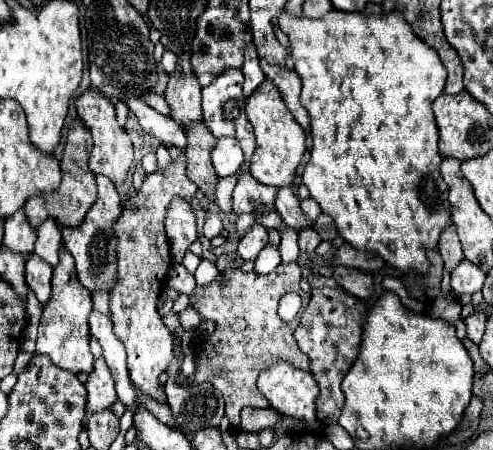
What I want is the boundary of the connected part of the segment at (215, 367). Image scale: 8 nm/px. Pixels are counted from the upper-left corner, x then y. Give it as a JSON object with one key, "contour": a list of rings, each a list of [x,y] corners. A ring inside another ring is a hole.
{"contour":[[[296,262],[280,264],[270,274],[258,274],[256,270],[244,272],[244,270],[236,268],[236,270],[228,270],[228,272],[218,274],[214,278],[214,282],[208,284],[208,286],[196,286],[194,296],[190,298],[190,306],[200,314],[202,322],[208,322],[210,320],[210,322],[216,324],[216,328],[210,334],[210,338],[198,338],[194,342],[196,370],[194,370],[194,374],[188,376],[188,384],[194,386],[194,384],[210,382],[214,388],[218,388],[224,394],[224,400],[226,400],[226,416],[230,420],[230,430],[232,432],[238,432],[238,424],[240,424],[238,414],[240,414],[240,410],[244,406],[270,408],[270,402],[256,388],[256,378],[258,378],[258,374],[260,374],[260,370],[264,366],[268,366],[272,360],[286,360],[286,362],[292,362],[294,366],[298,366],[300,370],[306,370],[306,372],[310,370],[310,362],[308,362],[306,354],[302,354],[302,350],[294,342],[294,330],[296,330],[300,318],[296,318],[292,322],[284,322],[278,316],[278,302],[288,292],[296,292],[296,294],[302,296],[302,308],[300,308],[300,312],[304,312],[304,308],[308,306],[310,294],[308,292],[302,292],[300,280],[302,280],[302,270],[300,270],[300,266]]]}

